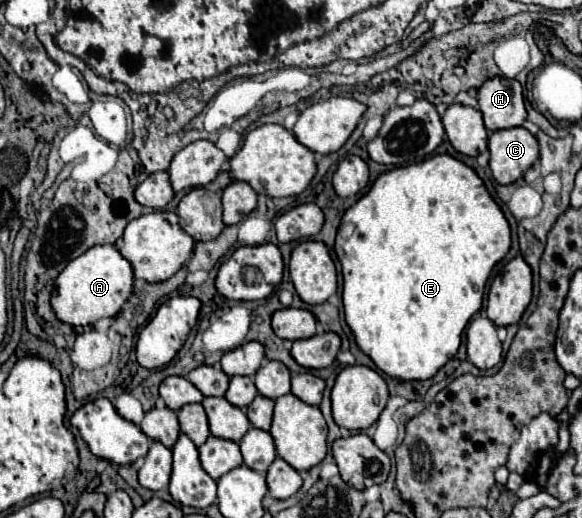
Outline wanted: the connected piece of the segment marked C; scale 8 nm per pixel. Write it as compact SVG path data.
M522 126L490 134L490 170L500 184L512 184L538 160L538 140Z

